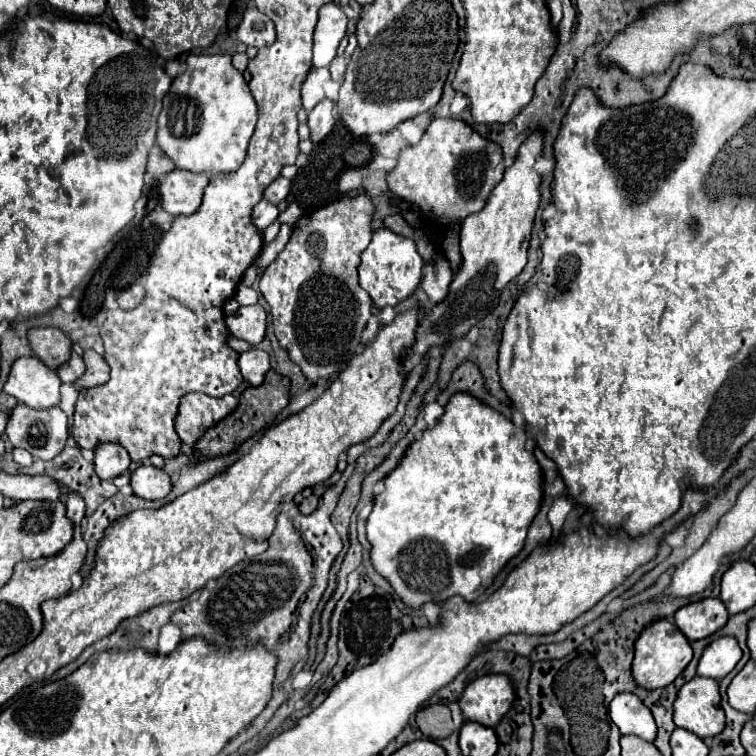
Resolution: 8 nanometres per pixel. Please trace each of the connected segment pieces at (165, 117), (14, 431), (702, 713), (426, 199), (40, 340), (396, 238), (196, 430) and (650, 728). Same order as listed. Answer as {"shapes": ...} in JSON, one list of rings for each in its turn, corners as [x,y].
{"shapes":[[[[190,53],[186,57],[186,71],[172,81],[170,91],[164,97],[164,109],[158,117],[156,145],[174,161],[176,169],[186,169],[192,173],[206,173],[210,177],[228,175],[228,173],[234,173],[242,165],[246,157],[246,145],[252,137],[256,119],[258,119],[258,113],[256,113],[254,97],[248,85],[244,83],[242,73],[232,67],[232,57]]],[[[16,405],[8,421],[6,437],[14,447],[30,451],[32,457],[50,461],[66,445],[68,419],[60,407],[30,409]]],[[[694,677],[674,701],[674,725],[706,739],[724,729],[724,709],[720,707],[720,685],[716,679]]],[[[434,119],[416,145],[402,149],[398,165],[386,175],[386,183],[396,197],[418,205],[436,223],[450,225],[480,211],[502,175],[504,157],[496,143],[480,137],[464,121]]],[[[34,327],[28,331],[28,341],[34,355],[52,369],[70,359],[72,341],[56,327]]],[[[382,227],[374,231],[370,245],[362,253],[362,263],[358,267],[360,273],[360,285],[366,289],[366,293],[372,297],[376,307],[396,307],[406,297],[410,297],[422,279],[422,267],[424,261],[416,251],[416,243],[410,237],[396,235],[394,231]]],[[[186,393],[180,399],[176,415],[176,433],[184,445],[194,445],[212,425],[222,421],[238,405],[234,395],[210,397],[204,393]]],[[[622,691],[612,699],[610,719],[622,735],[638,735],[646,741],[654,741],[656,737],[656,723],[650,709],[630,691]]]]}

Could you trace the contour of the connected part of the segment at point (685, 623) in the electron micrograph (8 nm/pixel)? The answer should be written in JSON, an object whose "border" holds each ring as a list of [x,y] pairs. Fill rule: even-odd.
{"border":[[[702,599],[680,607],[674,615],[674,623],[688,637],[688,641],[698,641],[722,629],[728,615],[730,613],[720,599]]]}

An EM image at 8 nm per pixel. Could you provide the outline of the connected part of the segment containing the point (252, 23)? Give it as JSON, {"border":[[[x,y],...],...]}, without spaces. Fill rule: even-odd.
{"border":[[[250,9],[244,13],[242,23],[238,25],[238,39],[248,47],[268,47],[276,41],[276,29],[268,15],[258,9]]]}

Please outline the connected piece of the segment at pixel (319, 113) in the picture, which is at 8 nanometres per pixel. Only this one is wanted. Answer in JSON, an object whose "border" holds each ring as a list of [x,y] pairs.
{"border":[[[324,99],[320,101],[310,113],[308,113],[308,127],[310,127],[310,141],[316,145],[320,143],[334,127],[334,117],[332,117],[334,103]]]}

